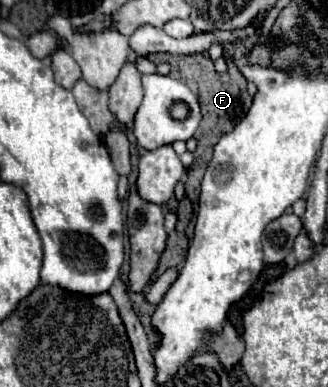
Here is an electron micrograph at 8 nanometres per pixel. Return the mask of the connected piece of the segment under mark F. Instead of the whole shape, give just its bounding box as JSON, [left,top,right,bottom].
[150,54,252,202]

